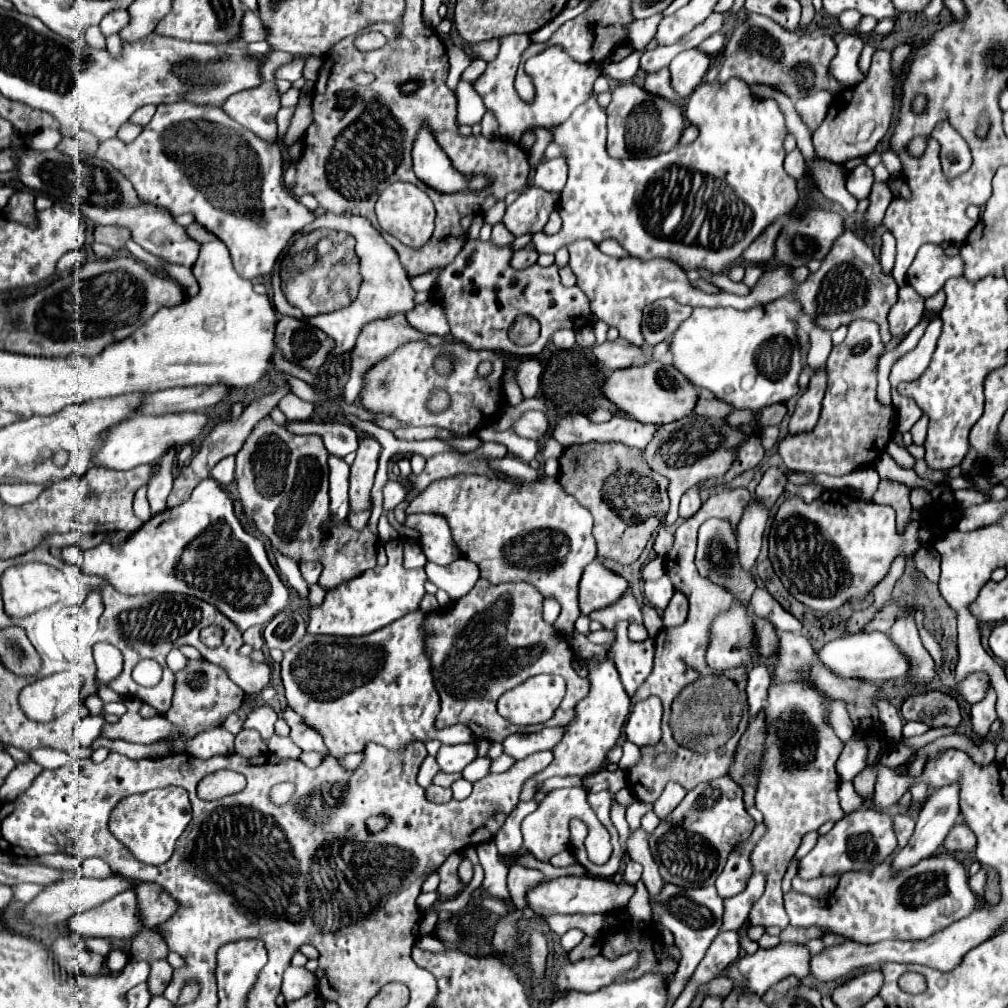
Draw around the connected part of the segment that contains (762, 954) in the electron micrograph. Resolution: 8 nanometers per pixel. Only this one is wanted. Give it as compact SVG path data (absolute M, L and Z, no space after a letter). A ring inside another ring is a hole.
M780 943L772 949L758 949L754 955L746 955L740 961L736 961L728 971L726 977L746 985L748 991L754 991L756 995L764 995L768 987L778 983L782 977L796 975L798 979L804 979L810 973L810 951L806 945L796 945L796 943Z

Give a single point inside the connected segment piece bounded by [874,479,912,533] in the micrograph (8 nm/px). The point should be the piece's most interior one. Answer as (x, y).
(897, 495)

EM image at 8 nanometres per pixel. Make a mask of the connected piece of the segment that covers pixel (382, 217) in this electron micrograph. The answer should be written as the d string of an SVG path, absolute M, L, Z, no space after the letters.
M398 181L398 183L390 185L378 197L376 215L378 215L380 227L386 233L390 233L392 237L400 239L404 245L410 245L410 247L422 247L430 239L435 229L434 221L436 212L432 199L422 189L418 189L412 183Z

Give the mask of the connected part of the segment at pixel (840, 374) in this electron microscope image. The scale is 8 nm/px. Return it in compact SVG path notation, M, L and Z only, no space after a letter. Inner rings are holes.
M852 321L848 335L840 345L832 347L826 363L828 389L822 401L822 413L812 431L786 435L777 444L777 452L788 471L796 473L828 473L848 475L856 469L874 465L882 449L892 441L896 431L896 411L892 405L882 405L876 397L878 361L884 353L880 327L872 321Z

